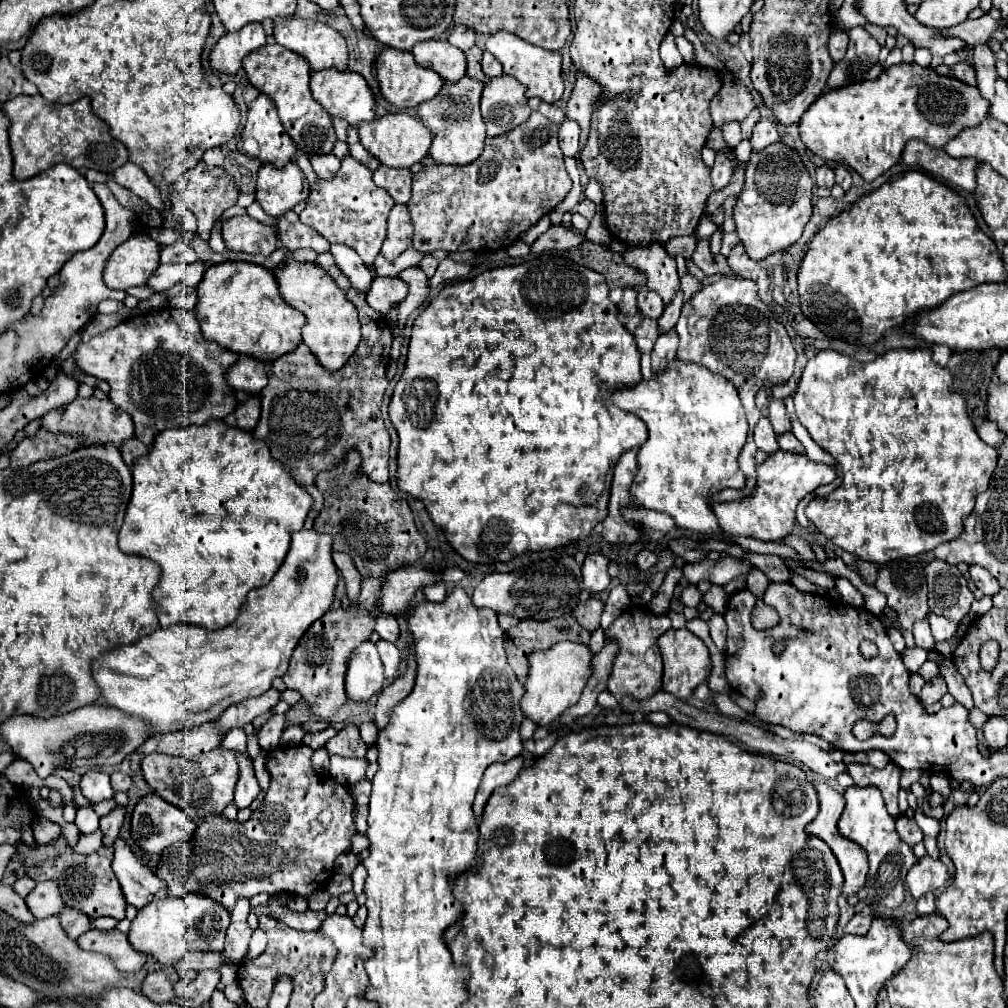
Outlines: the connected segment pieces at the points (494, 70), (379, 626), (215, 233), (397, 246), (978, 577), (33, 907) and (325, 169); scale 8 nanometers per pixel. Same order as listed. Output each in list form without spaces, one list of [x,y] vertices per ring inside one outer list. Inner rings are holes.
[[[484,50],[484,58],[482,58],[482,70],[486,74],[486,78],[492,78],[492,76],[500,76],[502,74],[502,64],[490,54]]]
[[[382,614],[382,618],[376,620],[376,632],[380,634],[380,638],[384,638],[388,642],[396,642],[398,640],[398,622],[396,622],[396,618],[390,618],[388,614]]]
[[[218,219],[215,222],[215,224],[211,230],[210,239],[209,239],[208,243],[209,243],[210,248],[212,248],[212,250],[214,250],[214,252],[223,253],[226,250],[226,247],[225,247],[224,240],[222,238],[219,221],[220,221],[220,219]]]
[[[396,204],[388,216],[388,236],[382,244],[382,256],[392,262],[410,244],[412,244],[412,224],[408,208],[404,204]]]
[[[970,566],[970,576],[972,576],[972,580],[974,580],[974,584],[976,584],[976,588],[980,588],[984,594],[988,594],[988,596],[994,596],[998,590],[1000,590],[1000,584],[998,584],[998,580],[988,572],[988,570],[984,570],[982,566]]]
[[[54,880],[38,882],[36,888],[26,896],[26,904],[34,918],[48,918],[52,914],[58,914],[58,910],[64,908],[58,882]]]
[[[310,154],[310,164],[314,168],[314,172],[318,174],[318,178],[332,178],[336,174],[336,170],[340,168],[340,160],[334,154]]]

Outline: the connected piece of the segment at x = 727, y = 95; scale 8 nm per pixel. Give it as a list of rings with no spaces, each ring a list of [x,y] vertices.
[[[726,82],[720,92],[712,98],[710,114],[716,128],[722,128],[726,122],[736,120],[742,122],[754,110],[754,98],[744,84]]]

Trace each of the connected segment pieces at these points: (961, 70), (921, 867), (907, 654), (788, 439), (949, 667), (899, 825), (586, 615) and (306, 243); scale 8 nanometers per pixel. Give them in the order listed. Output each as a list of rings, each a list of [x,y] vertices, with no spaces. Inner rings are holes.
[[[960,62],[956,64],[956,66],[950,66],[950,68],[944,66],[944,64],[940,64],[940,66],[934,68],[934,70],[936,70],[938,74],[946,74],[946,76],[958,78],[958,80],[962,80],[962,82],[966,82],[971,86],[976,86],[977,84],[974,70],[965,62]]]
[[[924,856],[918,860],[916,866],[910,868],[906,876],[906,886],[910,894],[918,900],[920,896],[940,890],[946,880],[949,880],[950,874],[948,869],[940,860],[932,860],[930,856]]]
[[[920,646],[906,648],[906,650],[902,652],[902,662],[904,662],[904,666],[914,674],[914,672],[918,672],[918,668],[928,660],[930,652],[932,652],[932,650],[920,650]]]
[[[784,432],[784,434],[778,434],[778,444],[782,450],[788,450],[788,452],[796,452],[796,454],[804,454],[804,446],[796,440],[796,436],[792,432]]]
[[[940,654],[940,662],[938,662],[938,666],[940,666],[940,674],[944,676],[944,680],[946,680],[946,684],[948,684],[948,692],[956,698],[956,702],[964,704],[964,706],[970,710],[970,708],[974,706],[974,702],[972,702],[972,694],[970,694],[968,686],[964,684],[962,674],[960,674],[958,668],[954,666],[954,662],[952,662],[952,654],[948,654],[948,656]]]
[[[904,814],[896,820],[896,832],[898,832],[900,838],[902,838],[906,844],[910,844],[910,846],[914,846],[916,842],[920,842],[920,840],[924,838],[924,834],[922,834],[920,826],[916,824],[916,820],[914,820],[914,818],[908,818],[908,816],[904,816]]]
[[[588,598],[586,602],[580,602],[574,610],[576,620],[590,632],[594,632],[600,626],[600,614],[604,610],[604,604],[598,598]]]
[[[292,210],[284,216],[280,216],[278,232],[280,232],[280,242],[290,252],[294,252],[298,248],[312,248],[316,254],[330,250],[330,242],[322,234],[318,234],[314,228],[302,224],[298,214]]]

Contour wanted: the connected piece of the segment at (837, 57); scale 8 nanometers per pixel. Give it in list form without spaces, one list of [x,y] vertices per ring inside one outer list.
[[[834,30],[830,34],[830,56],[834,58],[834,62],[840,62],[846,54],[846,48],[848,48],[848,34],[844,30]]]

